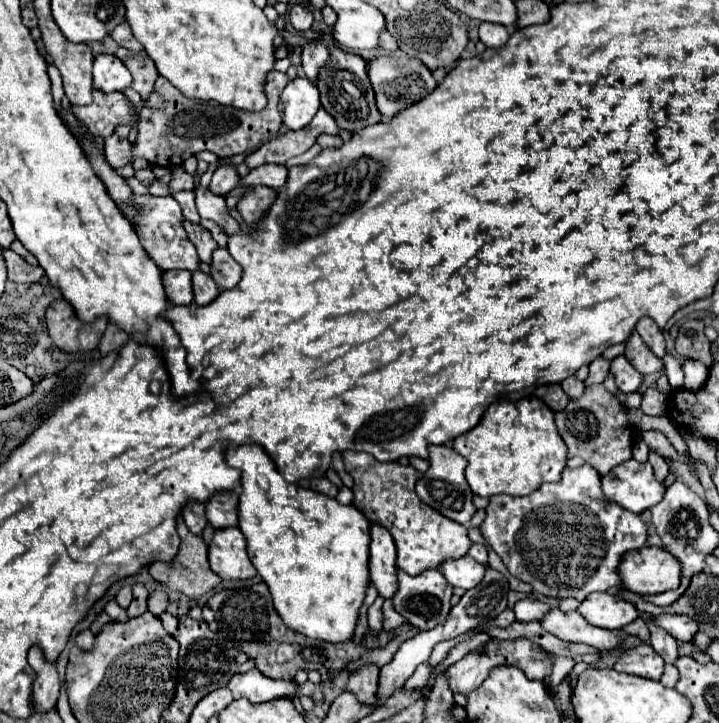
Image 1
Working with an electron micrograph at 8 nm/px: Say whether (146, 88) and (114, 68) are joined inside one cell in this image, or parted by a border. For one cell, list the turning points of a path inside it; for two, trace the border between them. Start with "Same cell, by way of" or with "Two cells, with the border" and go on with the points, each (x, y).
Two cells, with the border (114, 54), (131, 71), (133, 77), (132, 87)

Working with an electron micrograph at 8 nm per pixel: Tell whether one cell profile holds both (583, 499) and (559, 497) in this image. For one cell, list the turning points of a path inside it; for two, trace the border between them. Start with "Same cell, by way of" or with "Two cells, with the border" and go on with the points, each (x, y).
Same cell, by way of (571, 496)

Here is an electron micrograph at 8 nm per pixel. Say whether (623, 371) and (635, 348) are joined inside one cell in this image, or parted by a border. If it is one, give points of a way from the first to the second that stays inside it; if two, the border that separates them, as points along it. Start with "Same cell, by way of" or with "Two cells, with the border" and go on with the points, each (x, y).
Two cells, with the border (624, 355), (625, 358), (627, 358), (627, 360), (631, 363), (631, 366), (634, 366), (635, 370), (640, 371), (640, 373), (643, 375)

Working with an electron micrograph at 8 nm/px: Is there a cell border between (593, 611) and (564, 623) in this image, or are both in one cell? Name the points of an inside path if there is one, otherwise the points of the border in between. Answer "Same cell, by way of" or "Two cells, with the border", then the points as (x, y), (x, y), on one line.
Two cells, with the border (577, 611), (583, 615), (583, 618), (587, 619), (587, 622), (605, 630), (619, 632)

